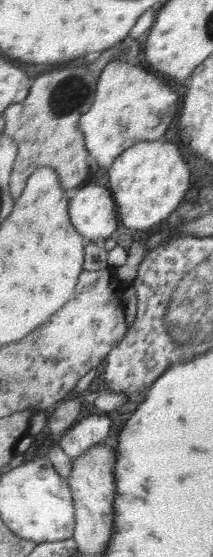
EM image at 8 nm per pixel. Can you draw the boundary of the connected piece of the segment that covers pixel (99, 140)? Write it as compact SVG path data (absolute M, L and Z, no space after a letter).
M112 61L104 67L94 105L78 122L85 146L99 168L108 169L115 159L138 142L156 141L166 133L178 113L178 95L166 81L141 65Z

